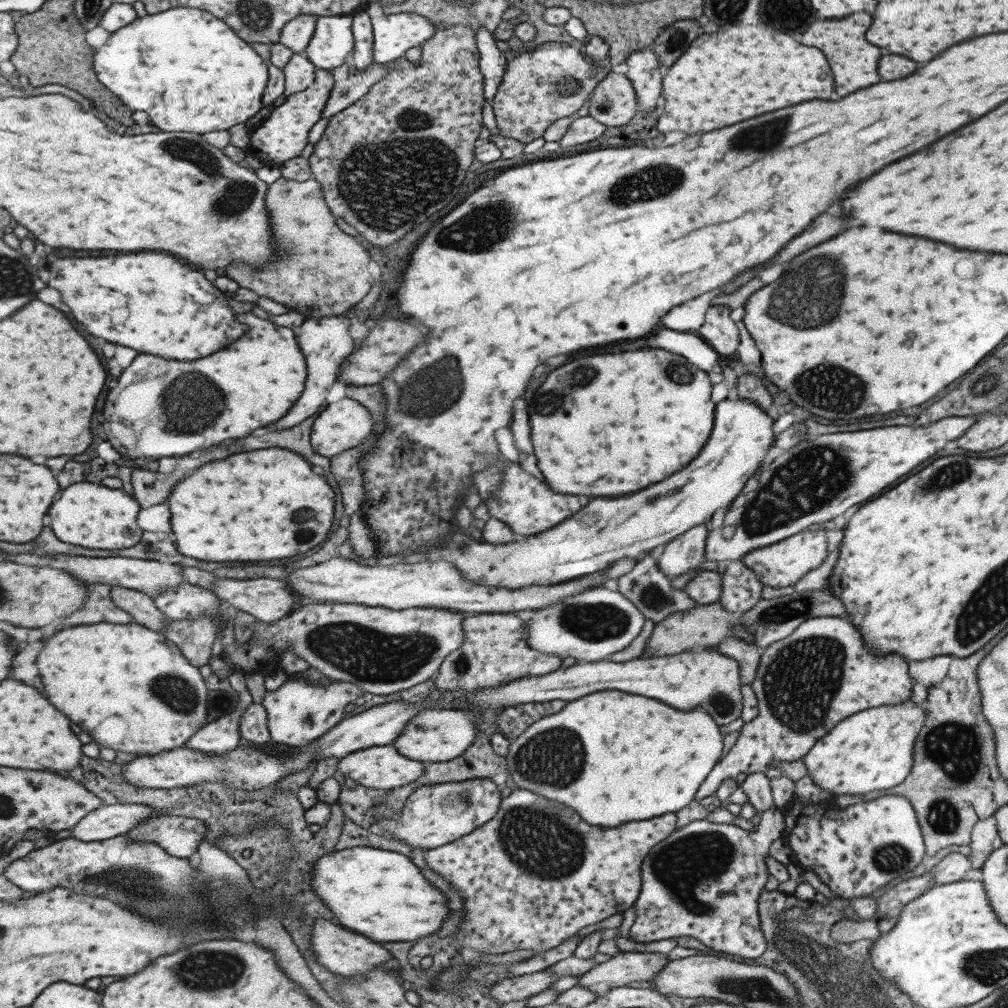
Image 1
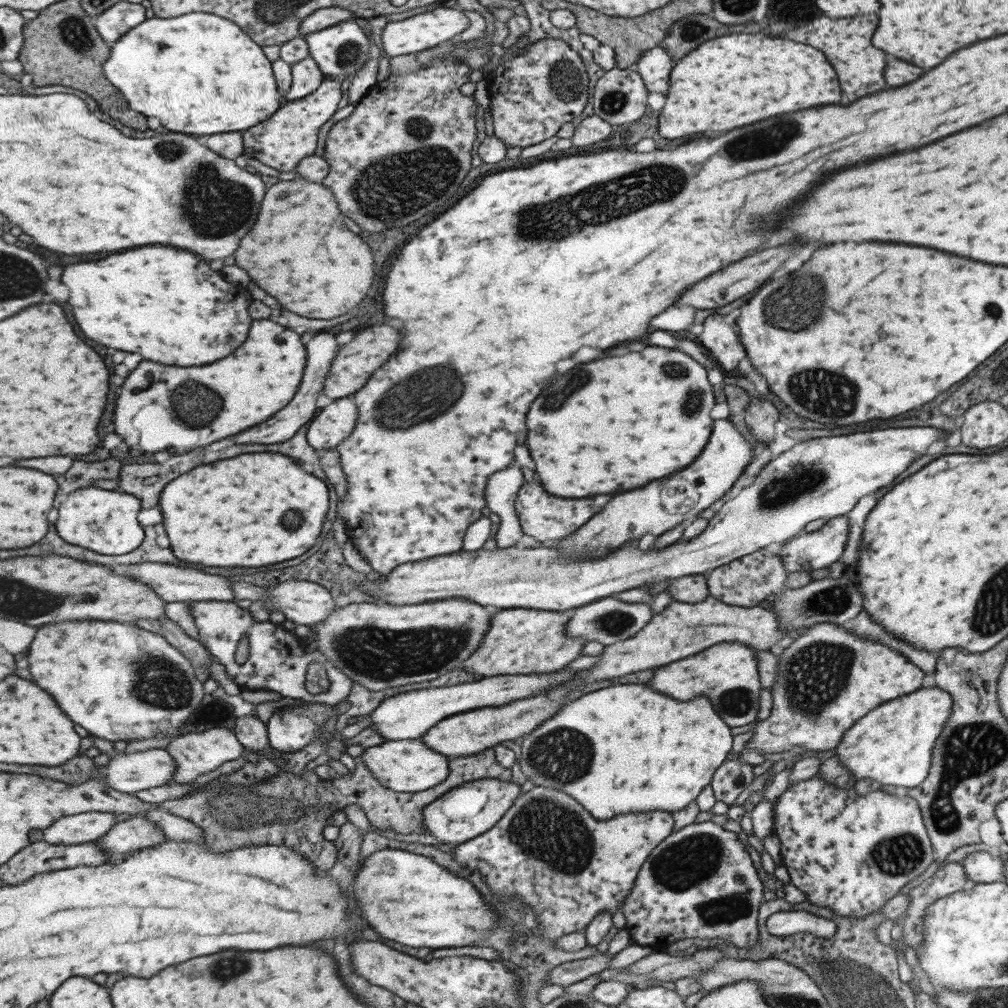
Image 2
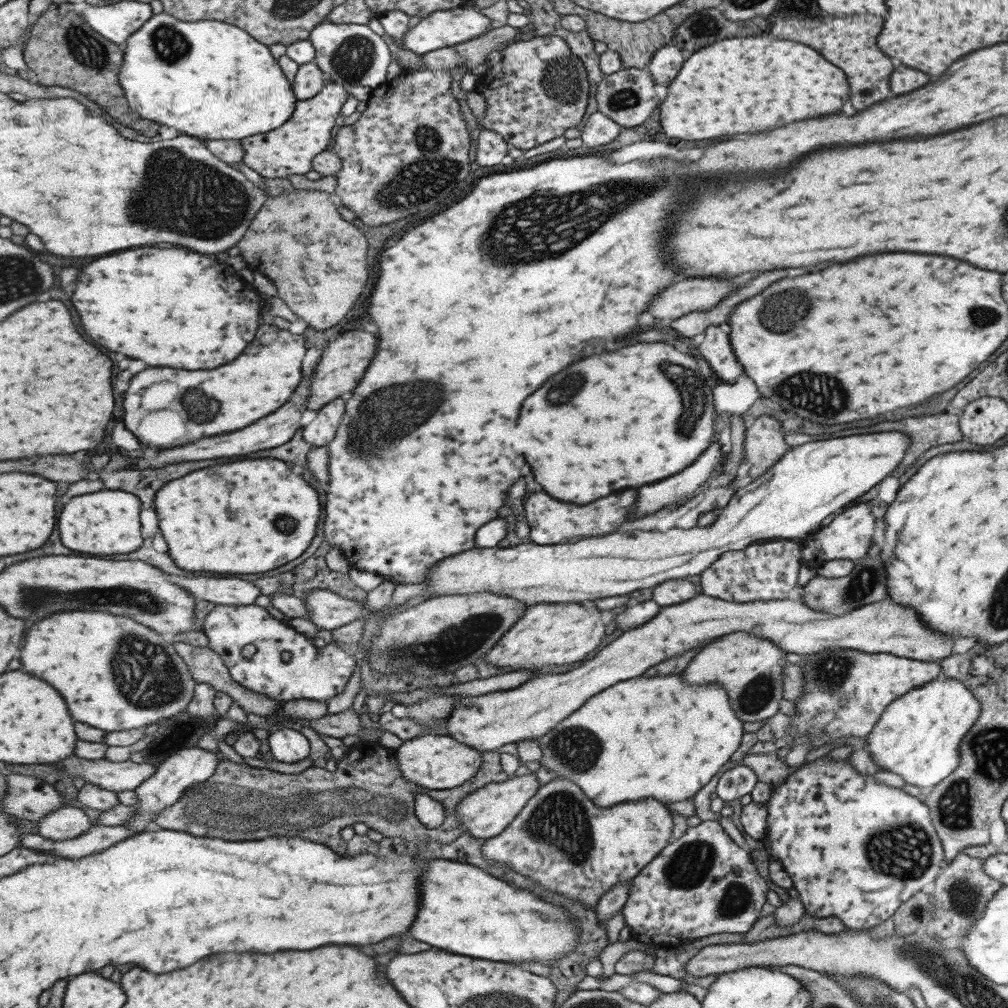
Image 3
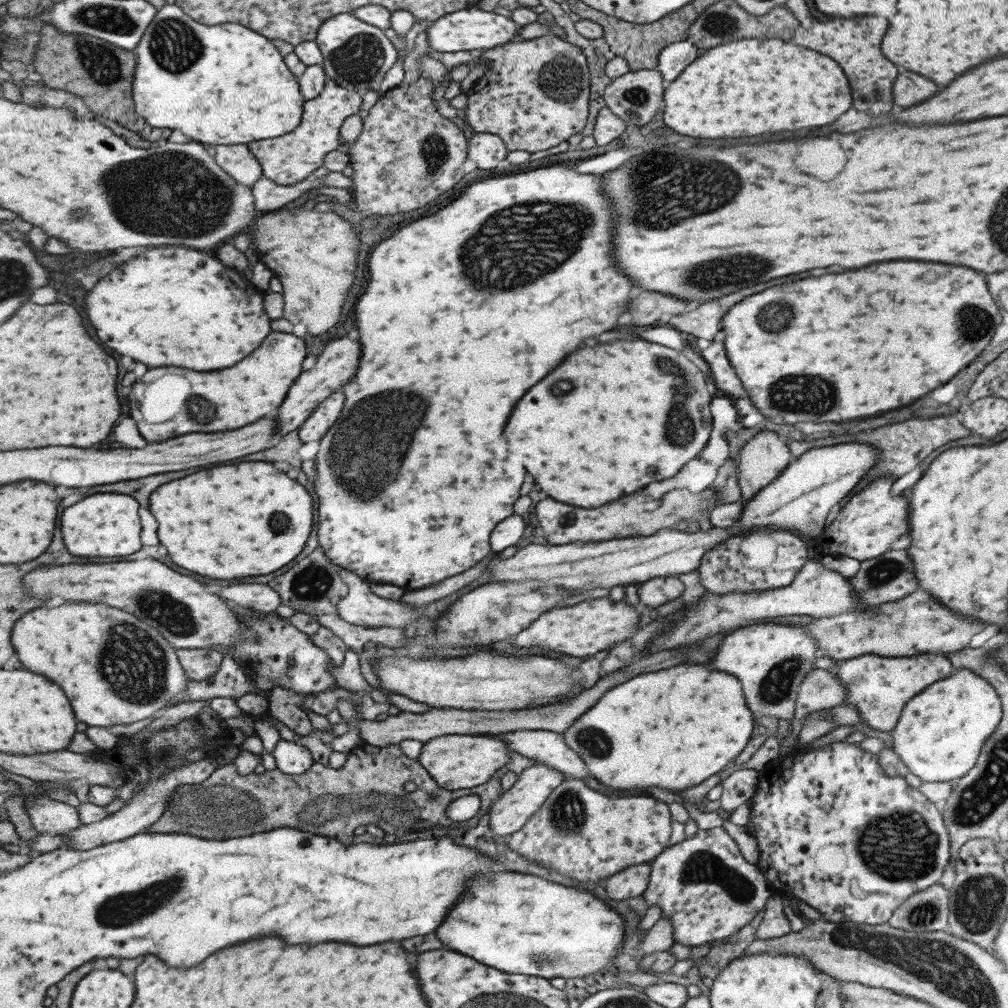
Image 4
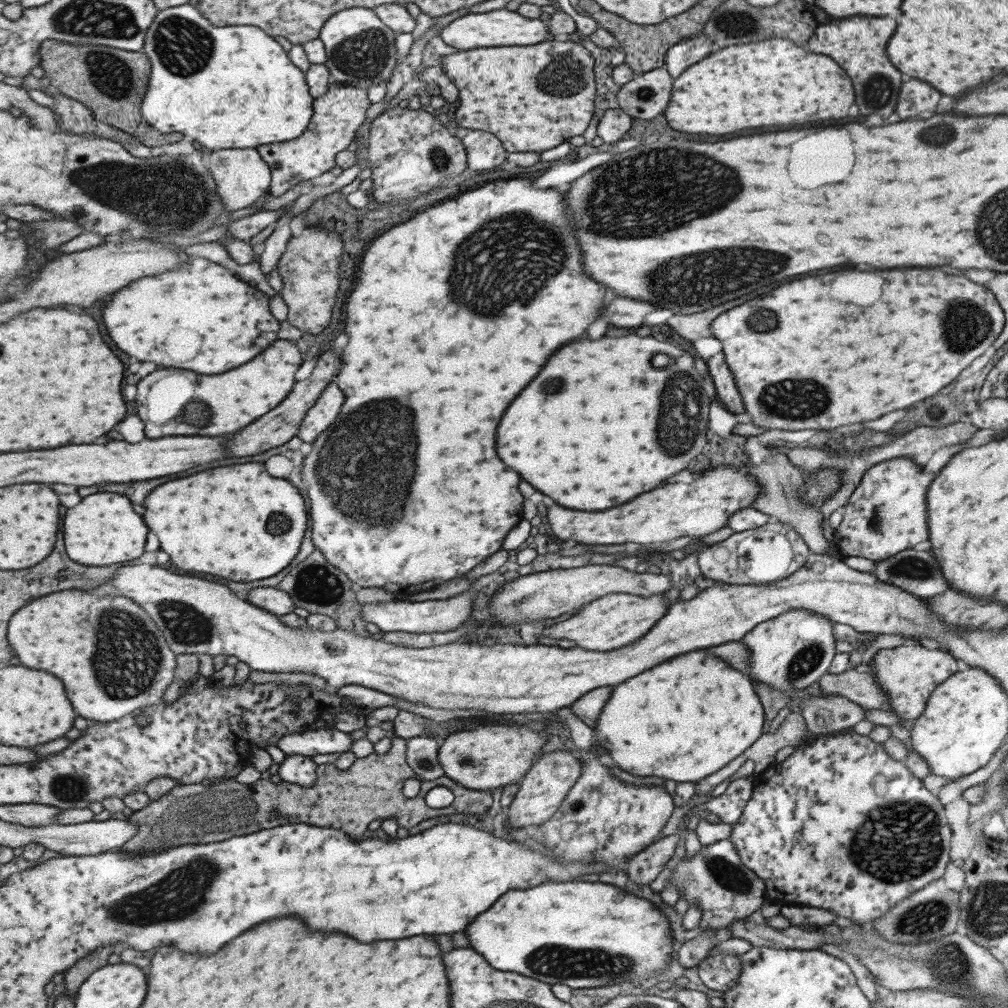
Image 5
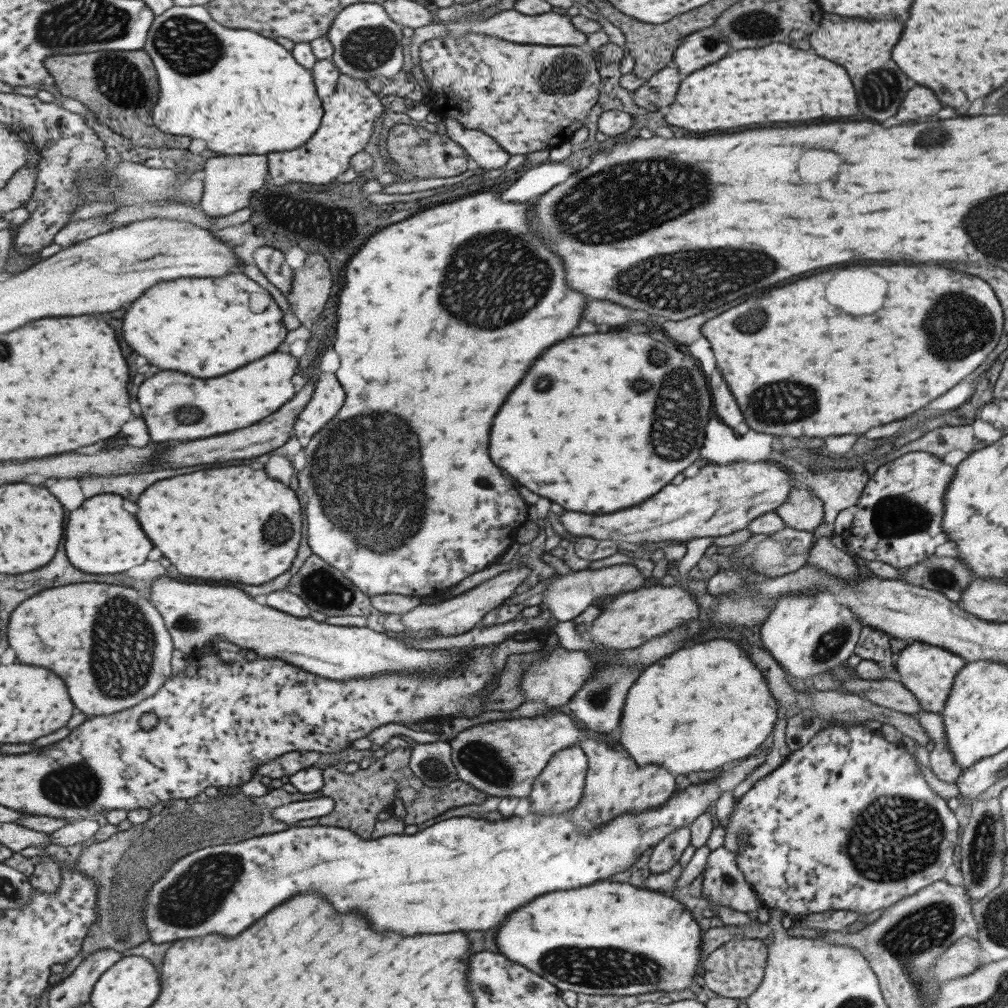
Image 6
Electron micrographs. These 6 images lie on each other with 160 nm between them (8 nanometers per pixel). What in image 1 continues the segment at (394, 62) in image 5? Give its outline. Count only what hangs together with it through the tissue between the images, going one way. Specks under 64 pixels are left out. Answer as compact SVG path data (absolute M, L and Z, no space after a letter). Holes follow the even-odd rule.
M352 14L320 16L305 55L318 69L333 72L335 68L341 68L342 64L351 61L351 54L355 48L351 26Z

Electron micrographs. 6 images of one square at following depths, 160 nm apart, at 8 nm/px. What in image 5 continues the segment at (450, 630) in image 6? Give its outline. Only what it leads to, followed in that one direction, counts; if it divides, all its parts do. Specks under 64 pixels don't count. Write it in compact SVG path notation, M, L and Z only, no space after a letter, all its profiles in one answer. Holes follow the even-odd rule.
M469 593L457 595L445 600L428 600L423 602L391 601L384 603L365 603L362 605L363 619L373 623L382 632L403 631L408 633L442 633L467 624L473 616L474 600Z

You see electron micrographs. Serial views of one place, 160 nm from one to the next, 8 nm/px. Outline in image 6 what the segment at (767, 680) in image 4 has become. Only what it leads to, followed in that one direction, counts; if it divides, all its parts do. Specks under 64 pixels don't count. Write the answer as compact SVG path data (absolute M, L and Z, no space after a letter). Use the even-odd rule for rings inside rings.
M827 591L780 596L767 619L760 625L759 638L761 644L768 650L768 653L776 660L776 663L784 672L787 672L793 678L802 679L816 676L819 672L828 672L845 661L848 656L851 656L859 631L863 627L859 623L859 619L846 606L837 604L835 597L831 593L827 593Z

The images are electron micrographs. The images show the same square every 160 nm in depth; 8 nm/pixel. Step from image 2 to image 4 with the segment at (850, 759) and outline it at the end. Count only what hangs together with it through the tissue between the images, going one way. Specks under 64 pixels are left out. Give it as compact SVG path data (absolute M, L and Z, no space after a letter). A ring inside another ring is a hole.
M967 668L956 669L954 674L942 678L913 696L889 731L891 750L920 782L947 782L961 778L974 764L983 741L996 729L1001 718L1001 705L997 693L986 680Z

